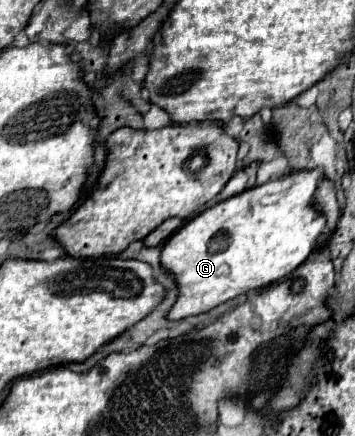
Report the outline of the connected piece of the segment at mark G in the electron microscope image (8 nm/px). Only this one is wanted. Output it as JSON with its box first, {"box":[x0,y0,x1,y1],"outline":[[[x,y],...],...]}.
{"box":[160,168,326,320],"outline":[[[314,168],[268,180],[262,186],[248,188],[224,202],[218,202],[216,206],[204,210],[200,216],[190,218],[178,232],[174,232],[168,242],[164,242],[160,254],[162,268],[174,276],[178,286],[178,298],[168,310],[166,318],[182,320],[208,312],[230,298],[246,294],[250,290],[266,288],[294,272],[310,256],[320,232],[326,226],[326,218],[310,206],[322,174],[322,168]]]}

